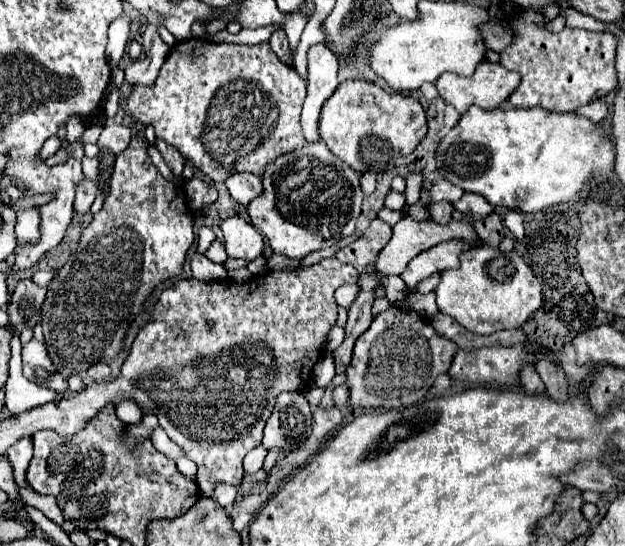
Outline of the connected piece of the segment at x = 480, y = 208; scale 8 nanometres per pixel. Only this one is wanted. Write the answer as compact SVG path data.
M463 193L463 197L453 203L453 207L459 213L469 213L473 219L487 217L493 211L493 207L483 197L479 197L477 193Z

